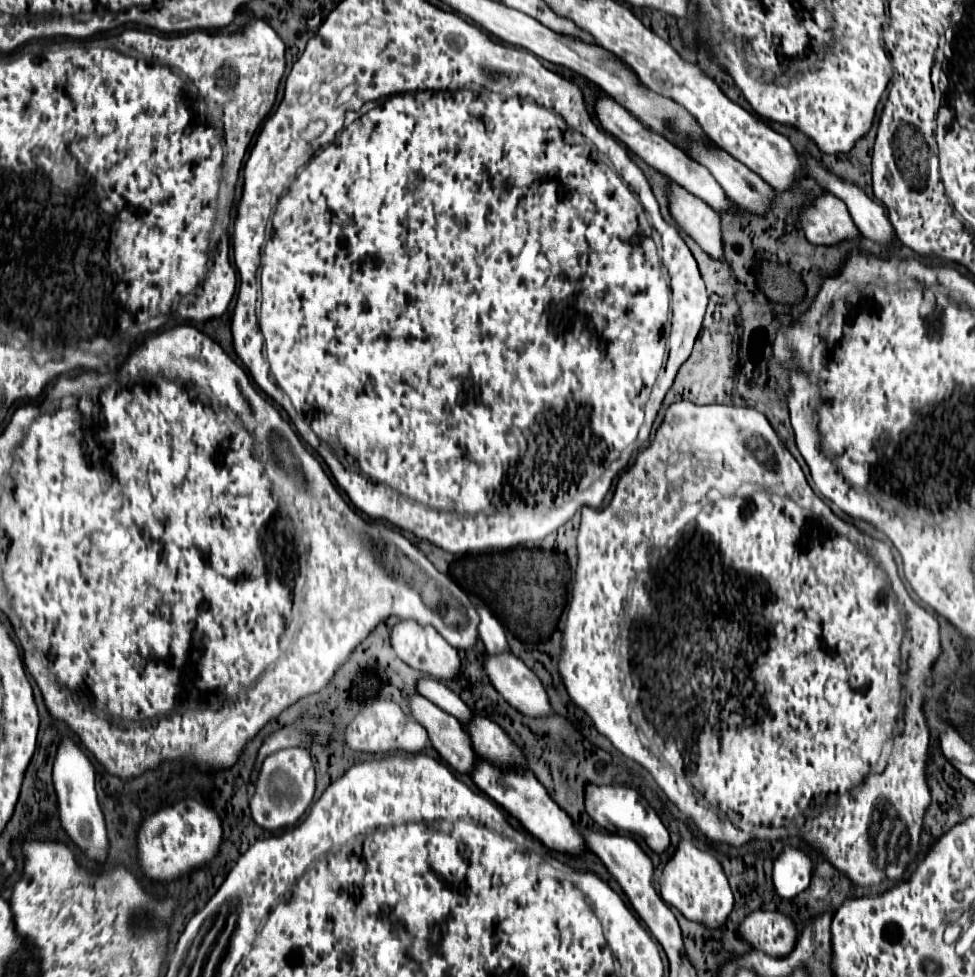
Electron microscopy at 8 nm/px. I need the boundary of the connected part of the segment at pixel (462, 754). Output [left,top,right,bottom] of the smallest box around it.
[407,693,475,773]

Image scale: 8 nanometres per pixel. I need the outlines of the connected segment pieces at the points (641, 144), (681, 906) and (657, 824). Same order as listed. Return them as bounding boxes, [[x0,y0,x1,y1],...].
[[595,95,731,211],[661,839,733,927],[585,785,669,853]]

